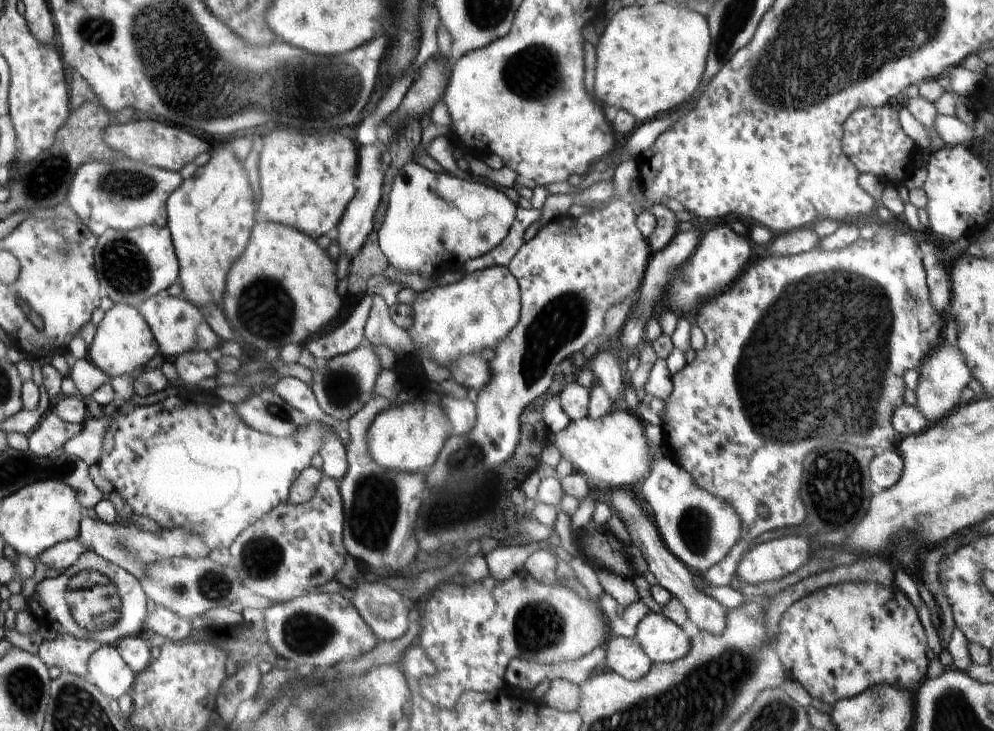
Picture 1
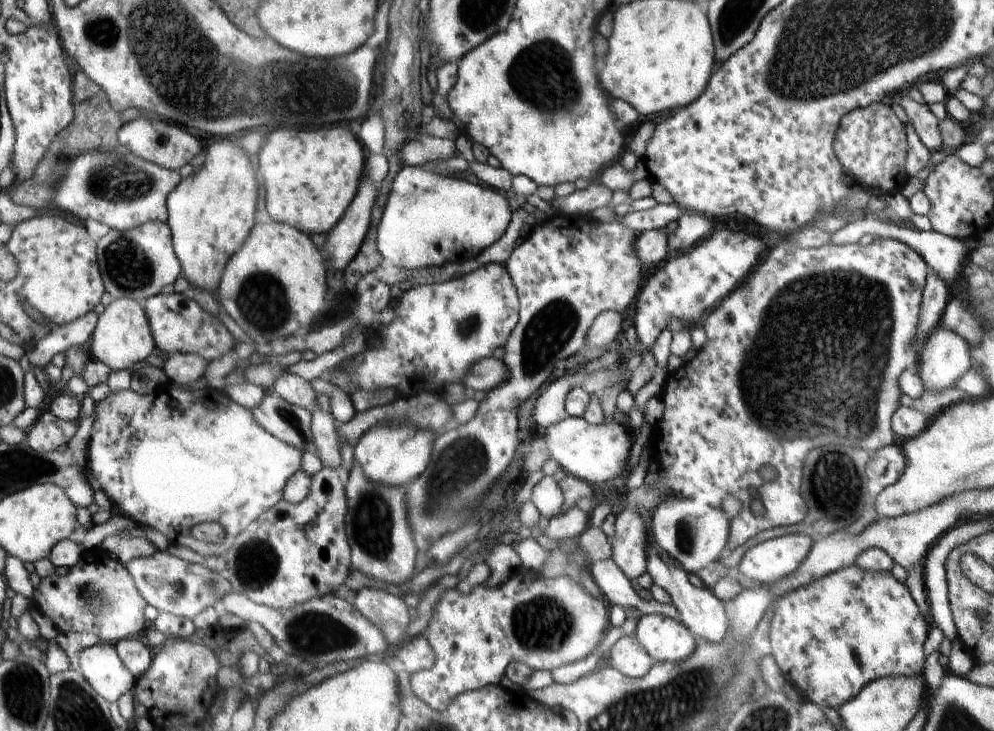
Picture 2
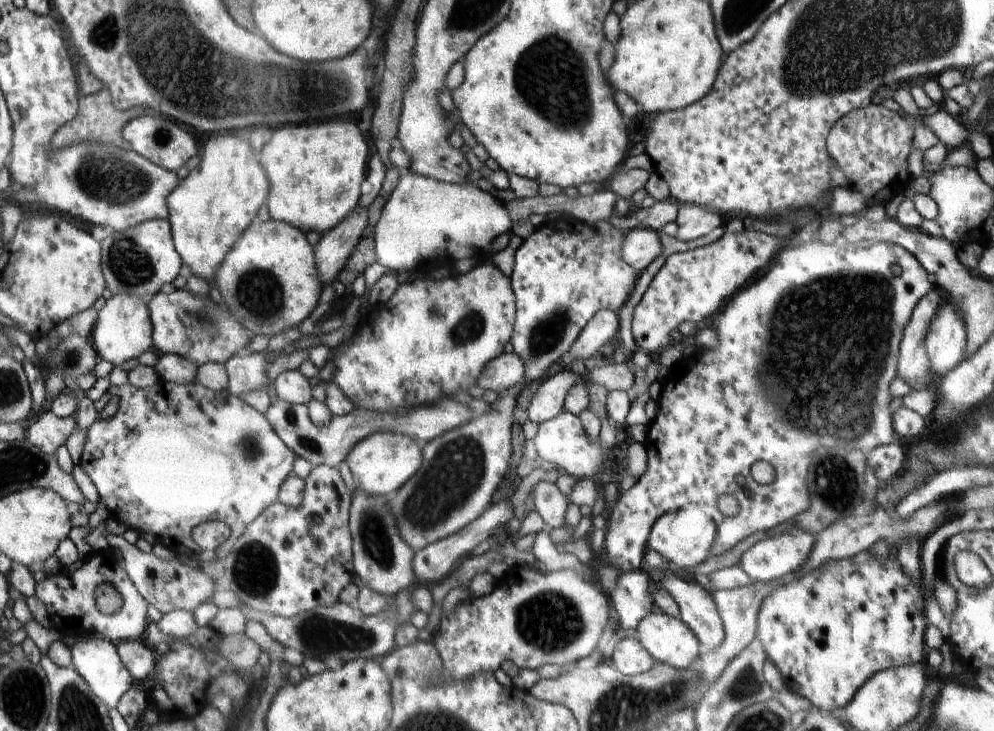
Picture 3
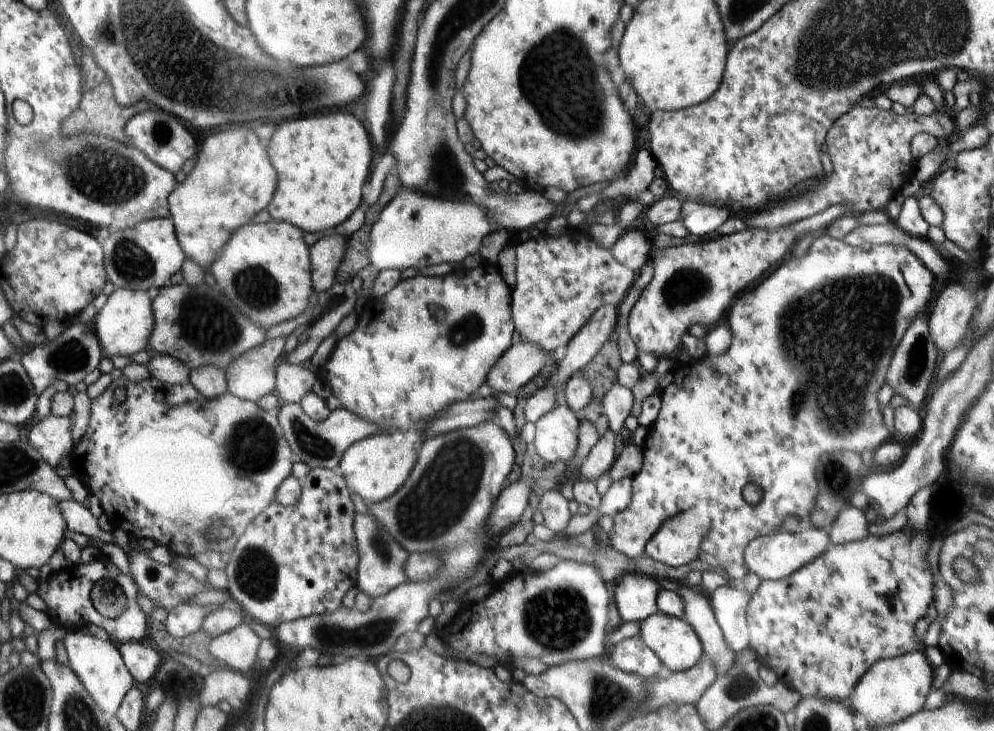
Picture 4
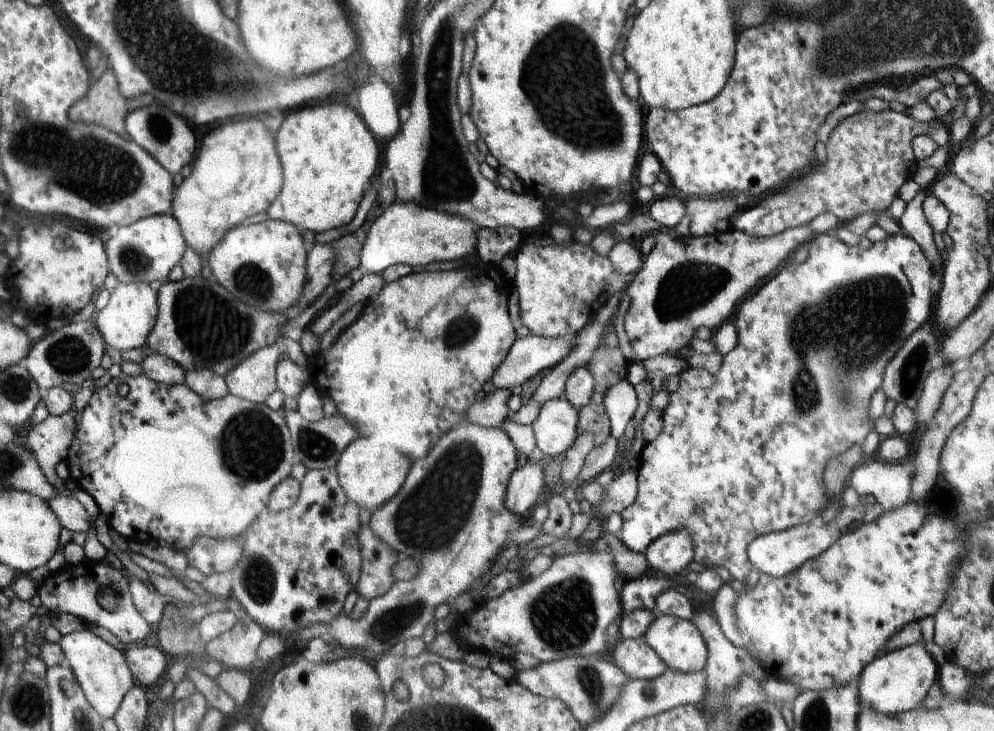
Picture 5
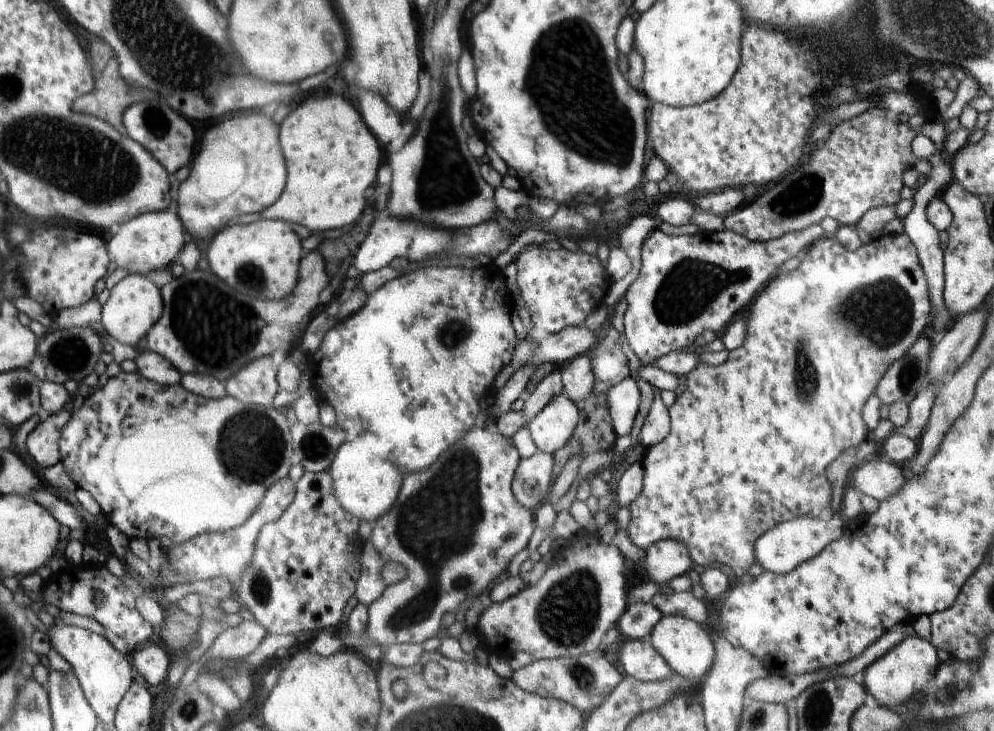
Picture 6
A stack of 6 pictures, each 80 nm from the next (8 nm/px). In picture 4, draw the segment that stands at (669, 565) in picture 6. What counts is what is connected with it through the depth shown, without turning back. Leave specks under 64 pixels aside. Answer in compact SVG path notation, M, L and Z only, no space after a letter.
M692 512L668 517L646 543L646 554L652 560L664 562L668 566L684 566L699 558L708 528L710 520Z

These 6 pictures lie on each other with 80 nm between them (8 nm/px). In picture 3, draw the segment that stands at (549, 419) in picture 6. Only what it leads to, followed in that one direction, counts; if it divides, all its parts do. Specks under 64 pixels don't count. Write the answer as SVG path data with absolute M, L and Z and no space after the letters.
M563 410L556 418L539 424L536 436L532 439L537 453L547 464L576 479L590 478L601 471L601 465L609 458L598 439L591 439L582 426L579 417Z

